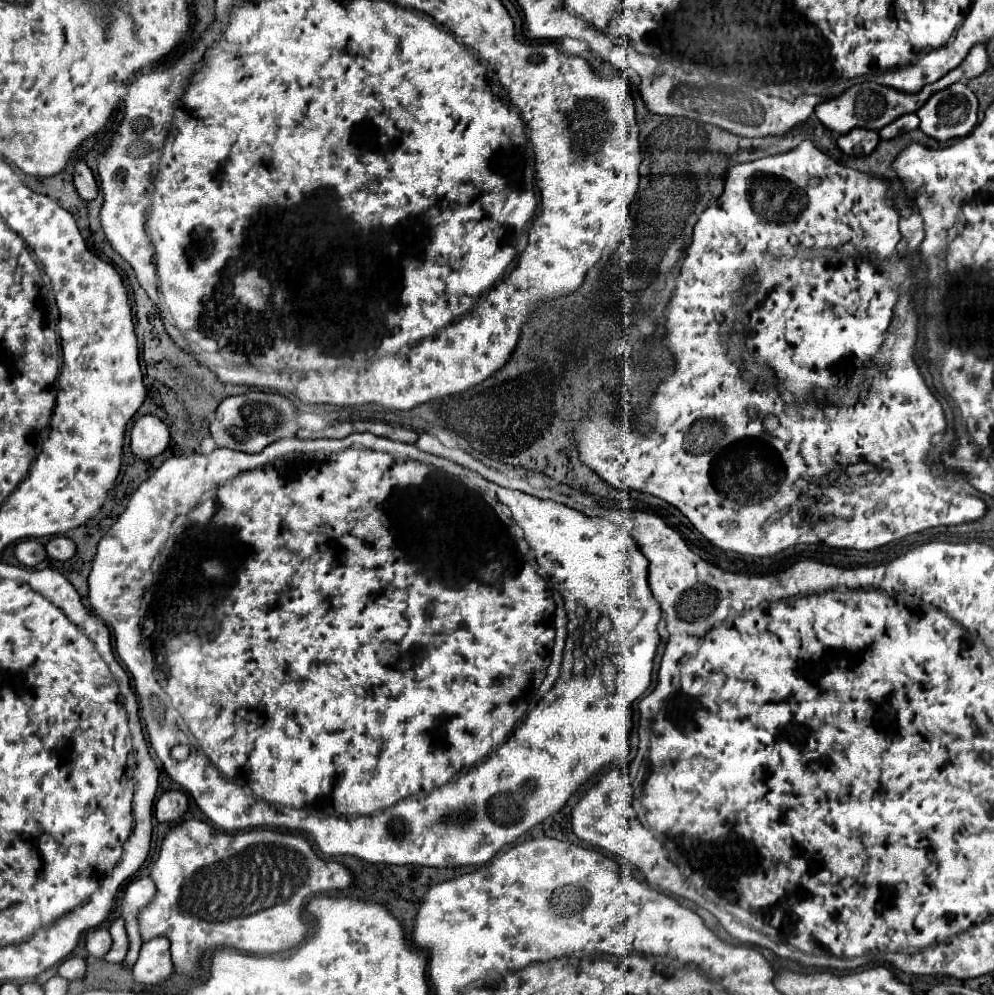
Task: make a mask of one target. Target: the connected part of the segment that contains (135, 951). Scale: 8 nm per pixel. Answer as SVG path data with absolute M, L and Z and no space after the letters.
M145 876L145 878L137 878L133 880L127 890L125 890L125 896L123 896L123 908L121 908L121 918L125 920L125 926L127 926L127 934L129 934L129 952L127 952L127 958L125 962L129 966L135 964L137 956L139 956L139 950L141 950L141 932L139 932L139 922L137 922L137 914L141 912L143 906L147 906L157 894L157 888L155 888L155 882Z

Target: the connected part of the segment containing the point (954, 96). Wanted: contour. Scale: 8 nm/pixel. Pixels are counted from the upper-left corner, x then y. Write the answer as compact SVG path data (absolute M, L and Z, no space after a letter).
M957 82L935 92L917 114L921 118L921 130L927 136L947 142L971 132L977 122L977 98L963 82Z

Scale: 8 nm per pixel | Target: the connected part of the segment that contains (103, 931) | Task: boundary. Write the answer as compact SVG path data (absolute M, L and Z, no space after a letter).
M95 928L95 930L89 930L87 936L85 936L85 946L89 950L89 954L93 954L95 958L103 958L109 948L111 948L111 934L107 928Z

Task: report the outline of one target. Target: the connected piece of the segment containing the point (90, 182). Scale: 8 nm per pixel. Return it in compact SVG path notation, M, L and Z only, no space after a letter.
M77 162L77 164L75 164L73 182L75 182L75 188L77 188L79 196L81 196L85 202L91 202L91 200L97 198L95 178L93 178L93 174L91 174L91 170L87 168L85 162Z

